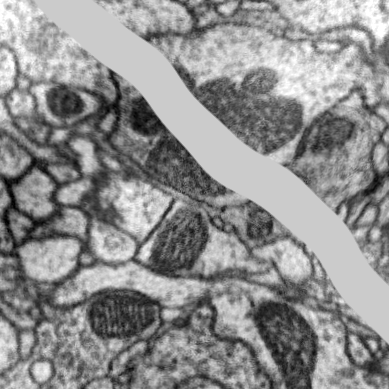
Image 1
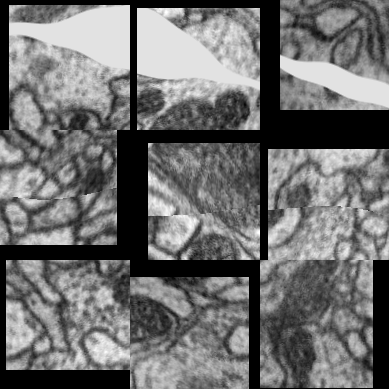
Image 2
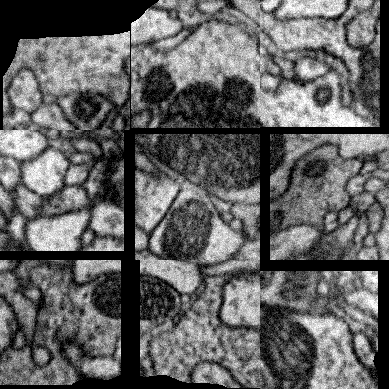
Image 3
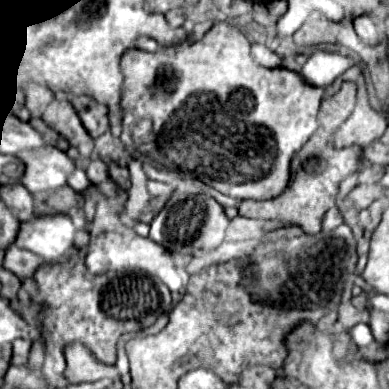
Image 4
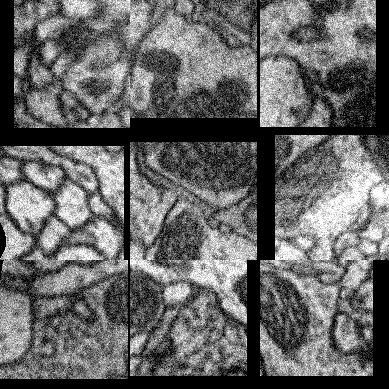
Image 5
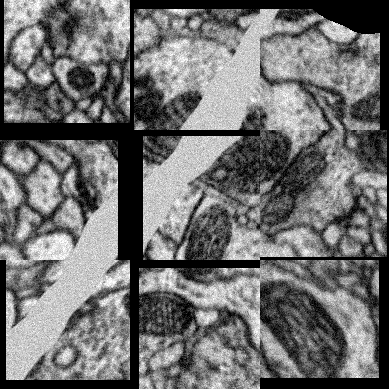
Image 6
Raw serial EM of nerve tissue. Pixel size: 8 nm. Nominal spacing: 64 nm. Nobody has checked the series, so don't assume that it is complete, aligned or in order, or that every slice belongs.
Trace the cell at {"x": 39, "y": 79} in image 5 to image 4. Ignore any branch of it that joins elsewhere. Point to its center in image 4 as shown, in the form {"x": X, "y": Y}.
{"x": 62, "y": 116}

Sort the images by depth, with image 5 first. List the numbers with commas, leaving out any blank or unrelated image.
5, 6, 1, 3, 2, 4

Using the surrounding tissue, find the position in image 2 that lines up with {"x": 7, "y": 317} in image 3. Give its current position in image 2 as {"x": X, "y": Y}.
{"x": 34, "y": 321}

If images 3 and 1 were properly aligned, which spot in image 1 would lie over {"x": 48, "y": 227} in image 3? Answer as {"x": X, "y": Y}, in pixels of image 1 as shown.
{"x": 33, "y": 248}

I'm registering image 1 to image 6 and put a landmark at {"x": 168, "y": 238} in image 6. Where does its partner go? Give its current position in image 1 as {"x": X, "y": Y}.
{"x": 127, "y": 238}

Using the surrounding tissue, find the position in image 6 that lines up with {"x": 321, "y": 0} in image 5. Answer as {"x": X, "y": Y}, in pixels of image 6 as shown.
{"x": 339, "y": 39}

